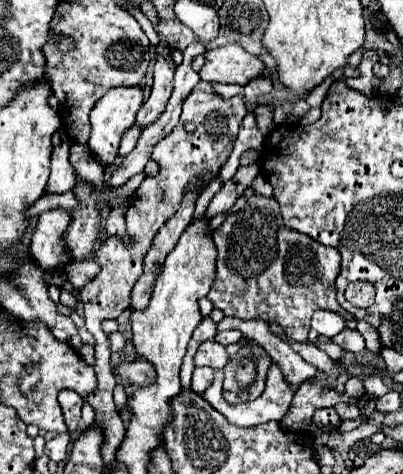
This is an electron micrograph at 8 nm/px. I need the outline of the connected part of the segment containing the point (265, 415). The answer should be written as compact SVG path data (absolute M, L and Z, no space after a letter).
M270 364L268 368L268 380L266 380L266 388L264 392L252 400L252 402L244 402L244 404L228 404L224 398L222 398L222 376L224 376L224 370L216 370L214 374L214 382L210 384L210 388L204 392L204 398L220 412L224 414L232 424L236 426L258 426L258 424L264 424L268 420L282 420L284 414L288 412L290 404L292 404L292 398L294 398L294 388L286 382L286 376L282 374L280 366L276 364Z

